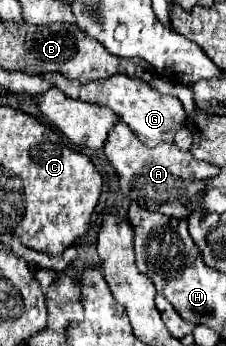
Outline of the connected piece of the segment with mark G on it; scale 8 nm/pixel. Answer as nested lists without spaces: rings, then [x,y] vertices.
[[[46,74],[46,80],[50,80],[54,86],[58,86],[64,94],[70,98],[80,98],[90,104],[100,104],[112,108],[120,120],[124,120],[136,136],[146,144],[146,146],[156,146],[162,142],[172,142],[174,134],[186,126],[186,112],[182,108],[182,102],[174,96],[162,96],[154,88],[150,88],[146,82],[140,78],[126,78],[124,74],[116,74],[114,78],[98,80],[98,82],[70,82],[62,74]]]

